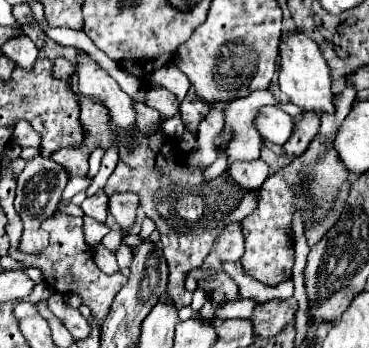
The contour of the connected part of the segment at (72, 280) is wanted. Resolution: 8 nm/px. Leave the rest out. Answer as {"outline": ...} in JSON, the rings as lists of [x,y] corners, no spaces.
{"outline":[[[59,213],[51,219],[47,219],[47,221],[43,221],[41,227],[51,235],[47,249],[41,255],[37,255],[35,261],[33,261],[33,257],[23,255],[21,263],[29,265],[29,267],[37,267],[43,273],[45,281],[51,285],[51,289],[69,291],[69,293],[79,295],[83,299],[83,303],[91,309],[91,317],[97,321],[97,325],[101,325],[103,319],[109,313],[109,307],[111,307],[115,295],[127,283],[127,279],[119,271],[113,273],[113,275],[107,275],[95,265],[93,251],[91,251],[91,247],[87,245],[85,237],[83,237],[81,217],[71,217],[71,215]]]}

